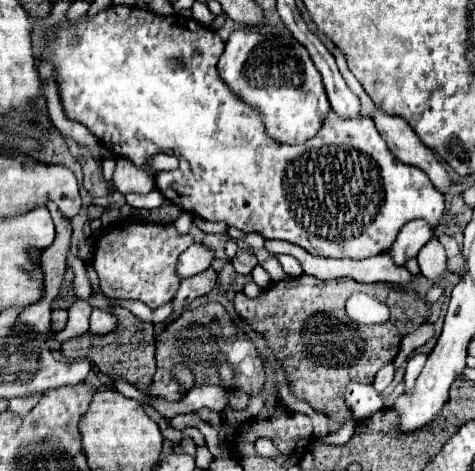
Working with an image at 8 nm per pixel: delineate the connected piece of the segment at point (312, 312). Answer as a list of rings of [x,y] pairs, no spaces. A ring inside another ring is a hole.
[[[307,274],[299,276],[297,280],[275,282],[255,300],[239,292],[235,294],[233,302],[237,314],[257,332],[265,334],[269,346],[275,350],[275,356],[283,362],[293,392],[307,400],[317,412],[323,412],[329,418],[345,420],[351,418],[351,412],[343,400],[345,386],[353,380],[373,384],[377,370],[397,356],[399,342],[407,334],[407,328],[409,332],[417,330],[429,316],[429,306],[425,300],[411,292],[395,290],[389,284],[359,284],[349,278],[317,280]],[[353,292],[367,292],[389,306],[393,322],[385,322],[385,326],[389,326],[393,332],[393,354],[383,354],[377,348],[377,342],[373,342],[373,336],[363,330],[367,326],[351,322],[345,314],[345,300]]]

